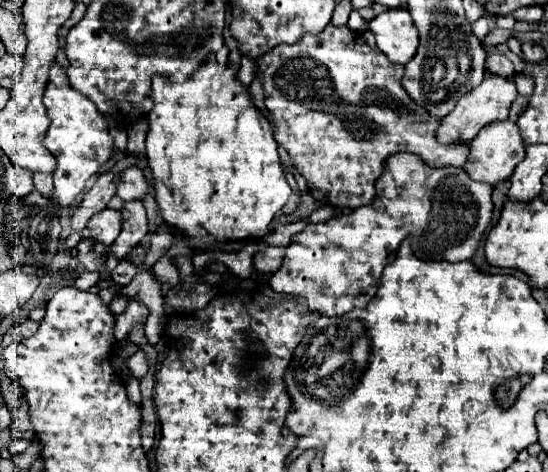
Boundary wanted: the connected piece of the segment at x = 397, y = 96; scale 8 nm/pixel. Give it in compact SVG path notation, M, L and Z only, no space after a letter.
M329 24L317 36L305 34L299 44L279 44L263 54L257 64L259 72L263 74L265 106L271 112L273 124L281 128L281 132L273 132L275 142L289 152L299 174L307 180L309 192L321 204L341 210L355 210L373 202L375 180L383 170L383 162L387 156L397 152L413 152L429 166L465 166L469 158L467 142L441 144L437 140L435 132L443 118L429 114L411 100L401 86L405 68L389 62L381 50L367 46L365 38L347 26L337 28Z

